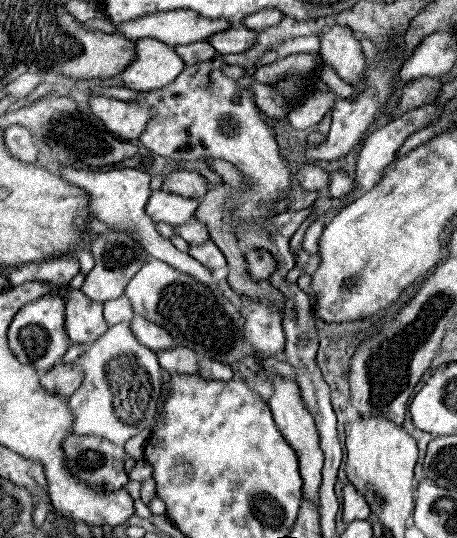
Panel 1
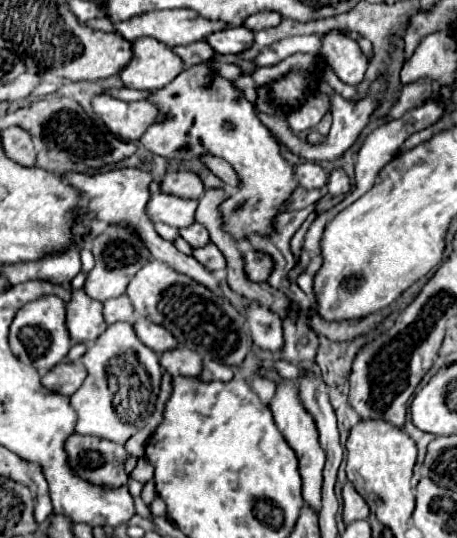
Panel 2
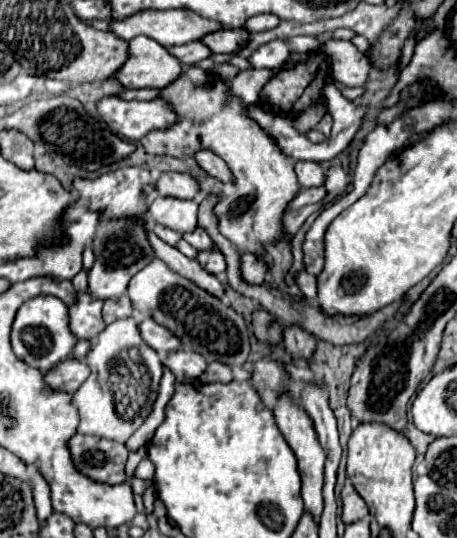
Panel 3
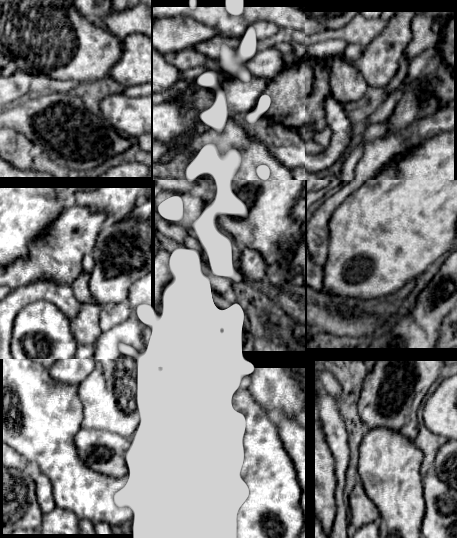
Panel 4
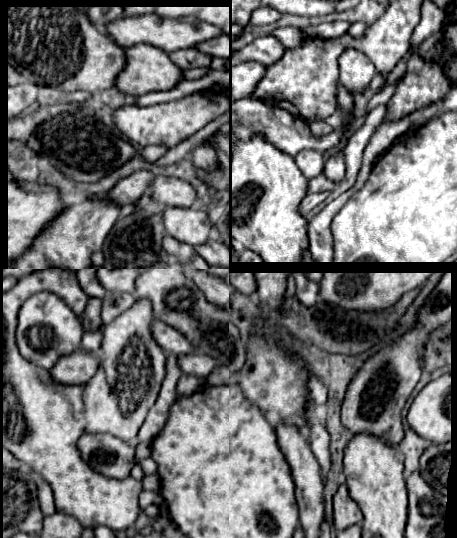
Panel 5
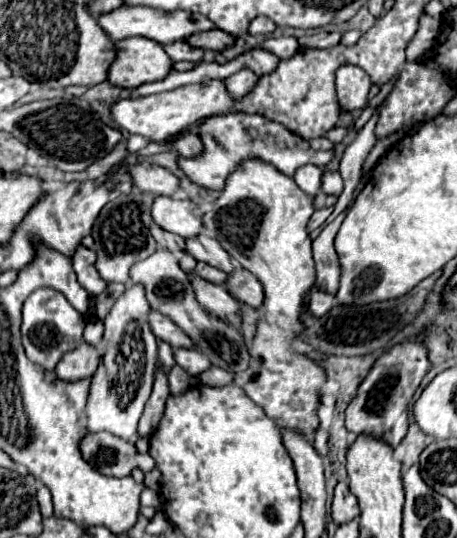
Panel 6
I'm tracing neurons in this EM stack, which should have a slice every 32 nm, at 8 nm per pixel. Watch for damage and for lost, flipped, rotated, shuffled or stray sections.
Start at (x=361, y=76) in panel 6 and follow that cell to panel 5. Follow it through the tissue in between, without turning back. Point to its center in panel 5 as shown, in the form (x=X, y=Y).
(x=356, y=70)

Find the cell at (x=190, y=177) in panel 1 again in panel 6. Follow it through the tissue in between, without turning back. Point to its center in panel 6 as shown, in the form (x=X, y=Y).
(x=149, y=177)

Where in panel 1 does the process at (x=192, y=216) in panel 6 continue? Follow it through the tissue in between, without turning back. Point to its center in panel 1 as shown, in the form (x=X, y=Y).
(x=167, y=207)

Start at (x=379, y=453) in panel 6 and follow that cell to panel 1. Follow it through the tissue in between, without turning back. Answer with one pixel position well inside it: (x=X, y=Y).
(x=381, y=457)

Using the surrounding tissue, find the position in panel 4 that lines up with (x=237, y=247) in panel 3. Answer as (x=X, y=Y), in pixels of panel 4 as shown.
(x=240, y=239)

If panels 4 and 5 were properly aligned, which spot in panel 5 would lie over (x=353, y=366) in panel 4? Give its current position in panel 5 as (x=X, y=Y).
(x=337, y=368)

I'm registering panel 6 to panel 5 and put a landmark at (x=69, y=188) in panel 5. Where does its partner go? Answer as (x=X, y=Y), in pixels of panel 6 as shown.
(x=57, y=176)

